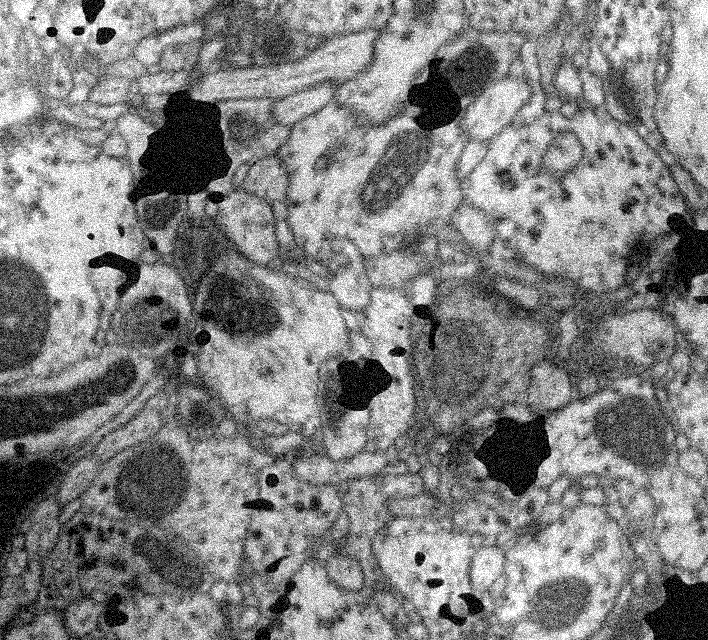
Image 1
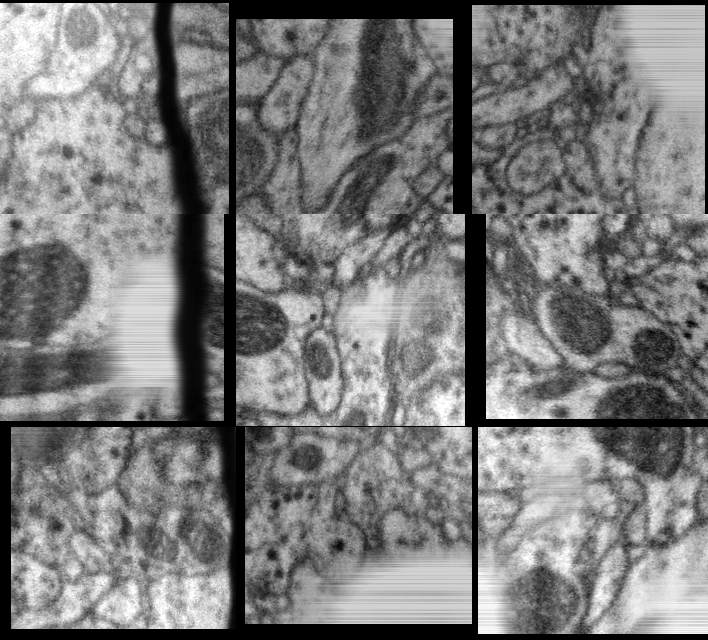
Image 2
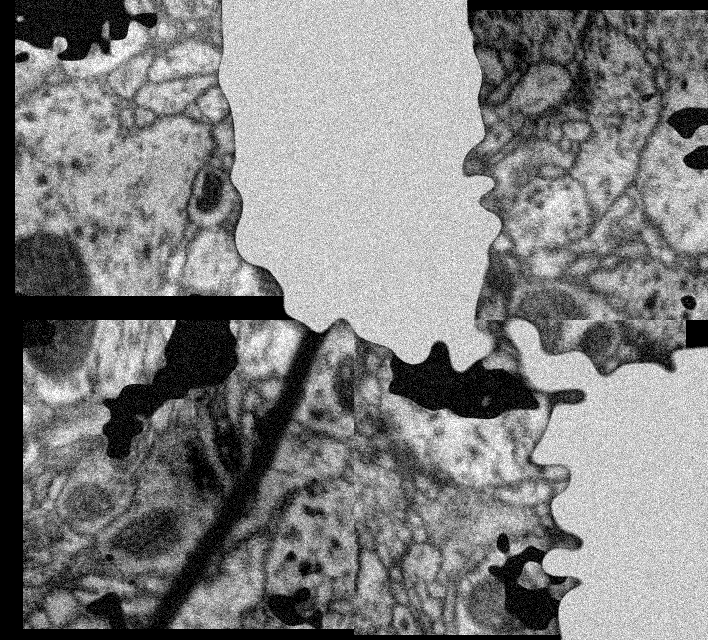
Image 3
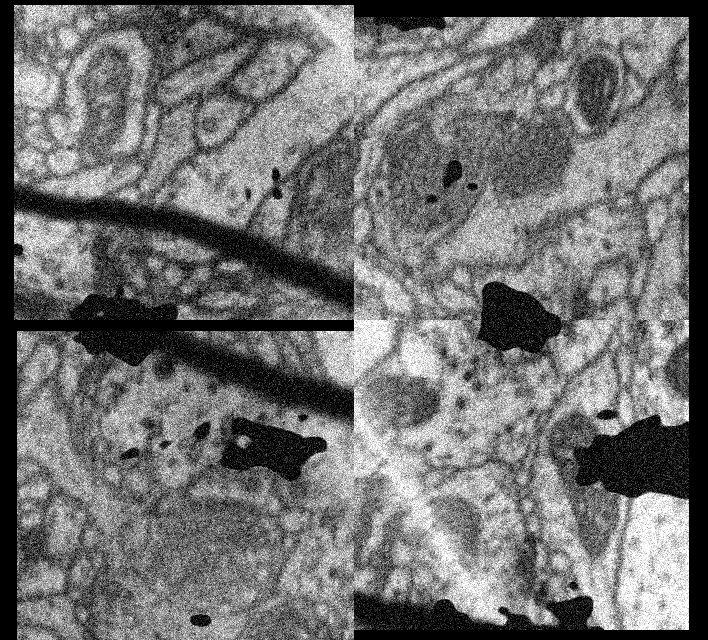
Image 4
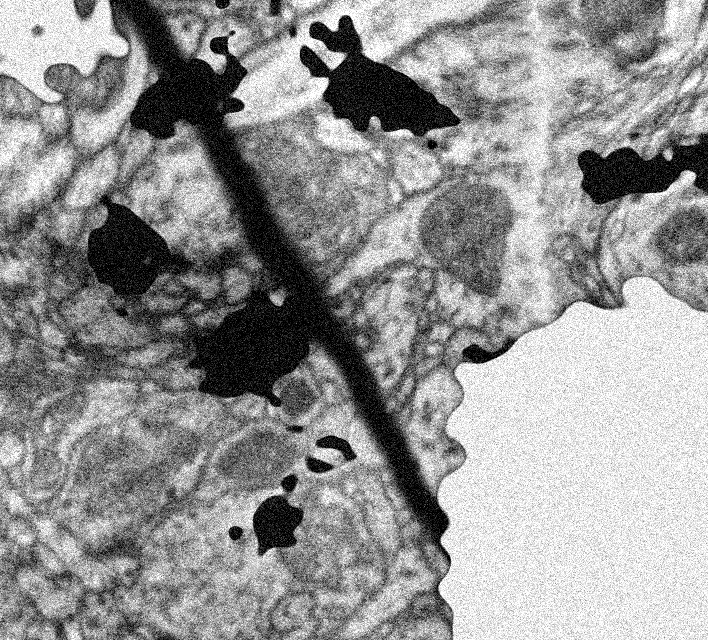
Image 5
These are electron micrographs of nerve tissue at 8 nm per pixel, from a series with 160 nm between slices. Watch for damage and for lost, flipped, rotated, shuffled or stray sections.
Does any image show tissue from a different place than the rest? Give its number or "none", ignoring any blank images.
none

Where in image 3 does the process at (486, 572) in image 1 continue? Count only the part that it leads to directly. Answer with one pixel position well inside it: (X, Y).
(423, 560)

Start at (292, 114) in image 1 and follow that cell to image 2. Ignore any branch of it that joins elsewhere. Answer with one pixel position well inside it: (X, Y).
(279, 111)

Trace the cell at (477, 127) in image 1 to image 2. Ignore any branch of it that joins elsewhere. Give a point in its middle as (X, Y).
(513, 106)

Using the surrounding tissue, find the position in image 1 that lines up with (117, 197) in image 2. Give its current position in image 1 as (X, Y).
(67, 197)

